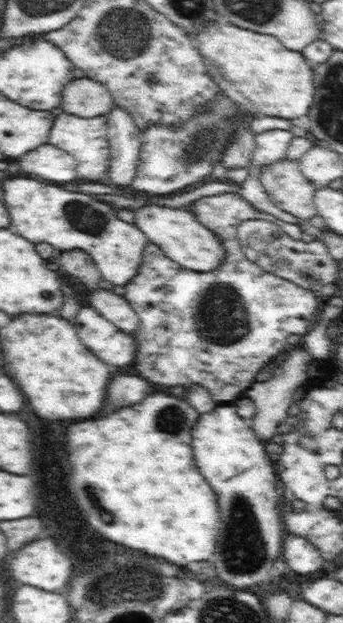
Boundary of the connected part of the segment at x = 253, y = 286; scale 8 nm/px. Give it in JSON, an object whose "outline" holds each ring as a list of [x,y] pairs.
{"outline":[[[239,193],[201,196],[189,203],[186,209],[218,236],[222,247],[226,249],[226,259],[217,269],[209,273],[199,273],[179,267],[175,261],[165,257],[157,246],[149,241],[146,243],[142,265],[138,269],[139,275],[123,286],[121,294],[139,318],[139,331],[135,331],[133,335],[137,347],[137,373],[151,383],[169,387],[199,383],[211,391],[213,401],[217,401],[217,404],[227,404],[227,401],[239,400],[243,389],[253,386],[257,371],[263,367],[265,361],[269,361],[283,350],[289,335],[308,333],[309,323],[311,319],[319,317],[321,305],[321,299],[315,297],[312,290],[270,274],[247,259],[237,239],[237,225],[245,219],[263,219],[277,224],[293,239],[309,242],[313,236],[295,223],[287,223],[271,213],[259,211]]]}

